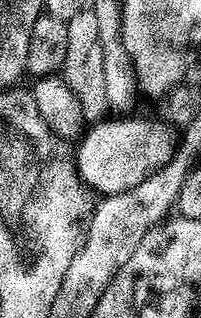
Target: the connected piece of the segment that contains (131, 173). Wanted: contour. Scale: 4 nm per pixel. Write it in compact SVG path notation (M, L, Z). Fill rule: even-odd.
M110 119L91 123L77 141L78 148L76 144L78 174L87 188L102 196L115 196L144 182L173 158L176 144L176 134L162 120Z

